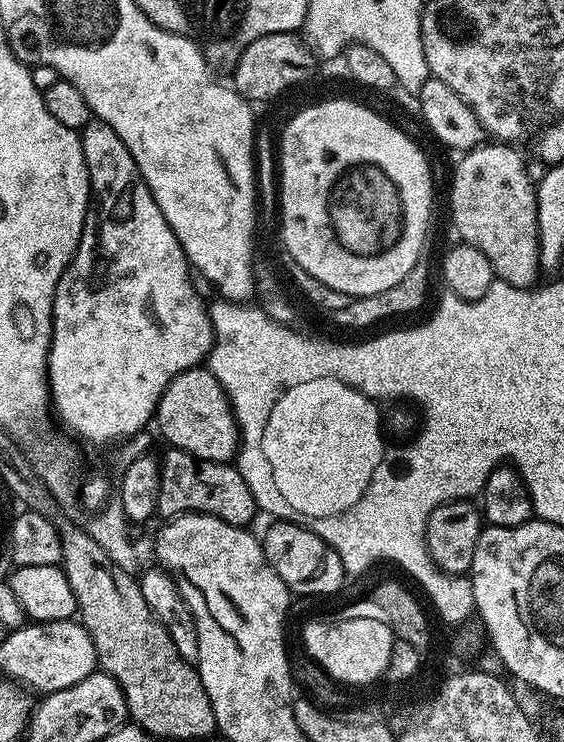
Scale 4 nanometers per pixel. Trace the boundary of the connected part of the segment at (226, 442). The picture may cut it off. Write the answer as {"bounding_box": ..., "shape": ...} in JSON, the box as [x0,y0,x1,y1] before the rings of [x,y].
{"bounding_box":[154,366,240,462],"shape":[[[197,366],[178,374],[164,388],[162,398],[156,407],[154,417],[155,427],[160,427],[160,432],[169,441],[173,448],[180,448],[199,460],[215,460],[228,462],[237,455],[240,443],[240,430],[236,427],[236,419],[232,413],[232,404],[228,401],[228,396],[224,393],[223,386],[214,378],[214,374],[209,372],[207,367]]]}

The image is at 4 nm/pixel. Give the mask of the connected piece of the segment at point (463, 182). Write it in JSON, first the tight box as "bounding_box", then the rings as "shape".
{"bounding_box":[452,142,542,288],"shape":[[[482,142],[477,148],[465,151],[452,176],[452,224],[459,239],[474,246],[490,258],[497,277],[519,288],[532,288],[542,276],[539,262],[539,226],[536,209],[537,185],[528,177],[528,168],[513,145],[503,142]]]}

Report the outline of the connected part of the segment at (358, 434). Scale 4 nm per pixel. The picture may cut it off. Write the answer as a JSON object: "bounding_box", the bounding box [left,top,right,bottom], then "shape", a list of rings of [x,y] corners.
{"bounding_box":[264,380,380,516],"shape":[[[332,380],[300,384],[276,404],[276,412],[268,420],[268,432],[264,432],[264,452],[272,460],[280,492],[300,512],[312,512],[312,516],[340,512],[340,508],[348,508],[360,496],[364,480],[370,480],[368,472],[380,460],[376,408],[368,404],[368,397],[356,396],[356,392],[348,392],[348,388],[332,384]]]}

